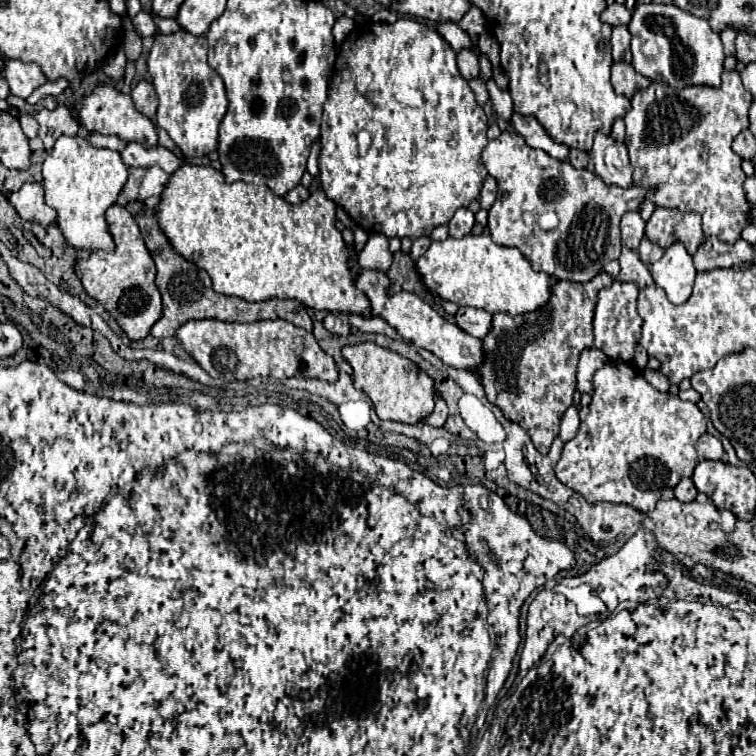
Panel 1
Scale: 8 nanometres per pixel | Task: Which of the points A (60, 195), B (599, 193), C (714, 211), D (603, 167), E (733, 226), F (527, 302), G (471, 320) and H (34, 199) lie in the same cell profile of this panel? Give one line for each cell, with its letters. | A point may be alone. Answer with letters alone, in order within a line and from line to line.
A
B
C E
D
F
G
H

